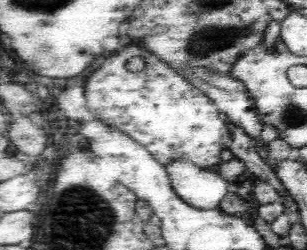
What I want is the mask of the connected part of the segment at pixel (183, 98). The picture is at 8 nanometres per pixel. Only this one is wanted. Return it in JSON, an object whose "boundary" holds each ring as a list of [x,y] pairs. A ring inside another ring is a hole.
{"boundary":[[[119,48],[87,78],[85,96],[91,112],[99,112],[107,124],[119,124],[119,128],[143,144],[161,166],[183,156],[193,160],[195,166],[209,170],[219,168],[223,164],[221,152],[233,142],[229,120],[219,118],[219,108],[211,96],[191,84],[179,70],[153,56],[147,48]],[[135,56],[147,62],[141,76],[127,70],[127,62]]]}

